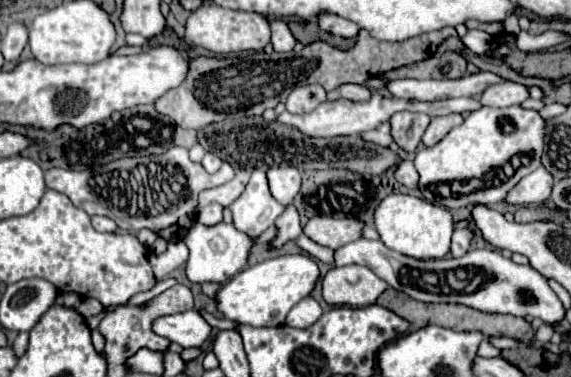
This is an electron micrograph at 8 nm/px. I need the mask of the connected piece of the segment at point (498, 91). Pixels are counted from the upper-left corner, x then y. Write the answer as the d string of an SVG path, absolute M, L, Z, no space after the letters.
M504 81L504 83L496 83L496 85L488 87L482 93L480 103L486 107L512 107L512 105L520 105L528 97L530 97L528 87Z

